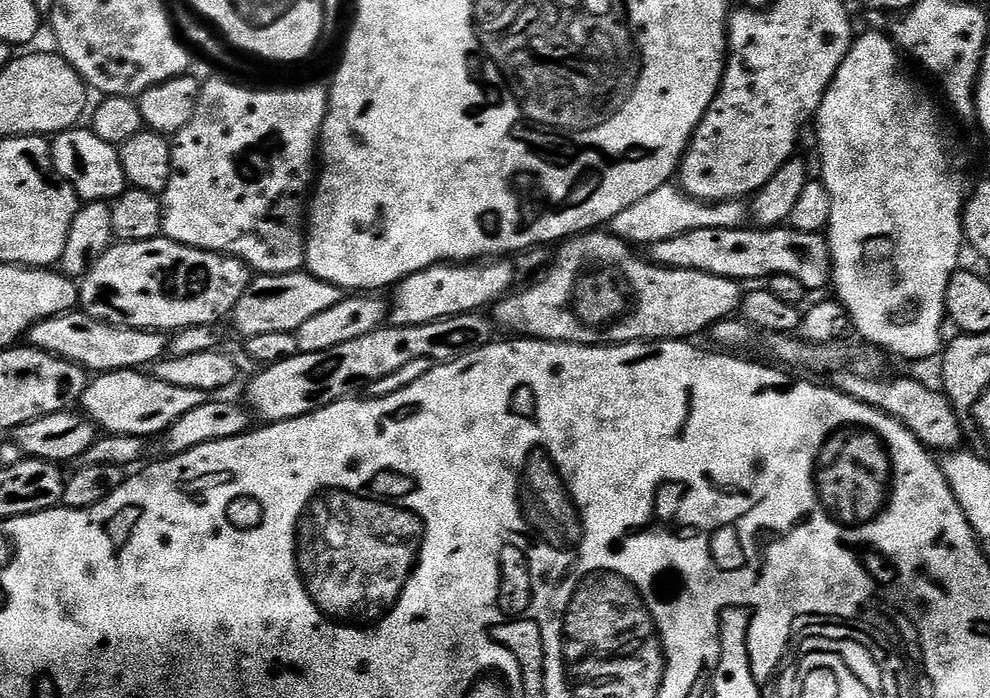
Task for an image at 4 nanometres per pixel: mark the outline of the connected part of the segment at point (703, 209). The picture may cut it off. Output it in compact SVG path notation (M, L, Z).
M665 186L654 190L654 194L646 194L642 202L634 202L634 206L622 210L622 214L612 220L610 231L619 240L626 240L633 246L647 246L699 228L739 228L745 223L744 216L746 220L743 203L710 204L692 199L679 187Z

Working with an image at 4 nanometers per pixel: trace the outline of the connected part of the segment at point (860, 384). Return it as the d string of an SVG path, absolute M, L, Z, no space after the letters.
M840 370L835 373L835 387L839 391L845 392L850 398L860 400L863 404L874 406L882 410L886 415L900 420L905 426L924 444L929 450L935 450L940 454L947 454L961 447L960 439L963 438L964 432L960 429L961 417L952 408L952 403L943 391L927 388L924 384L919 384L916 380L879 380L876 376L863 376L860 372L848 372L849 370Z

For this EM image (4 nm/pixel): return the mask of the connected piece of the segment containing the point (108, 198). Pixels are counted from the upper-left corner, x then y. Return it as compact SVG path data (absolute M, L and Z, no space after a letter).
M77 126L61 132L51 141L52 161L56 172L76 191L84 202L115 202L129 187L122 170L120 149L110 142L102 142L87 127Z

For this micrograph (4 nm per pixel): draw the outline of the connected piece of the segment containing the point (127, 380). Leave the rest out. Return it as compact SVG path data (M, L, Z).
M123 368L113 372L102 372L89 379L82 394L79 407L101 433L114 436L159 437L182 414L202 406L206 393L202 390L186 390L186 386L170 386L157 380L155 375L145 374L135 368Z

